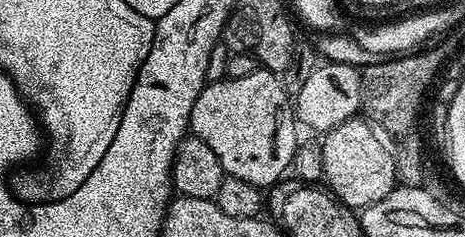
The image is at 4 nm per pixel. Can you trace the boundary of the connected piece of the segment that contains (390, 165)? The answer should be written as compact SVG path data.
M354 116L323 134L324 141L320 145L323 180L328 181L327 188L332 196L353 211L362 211L378 203L378 199L386 199L386 195L390 195L398 185L396 157L375 131L367 120Z

